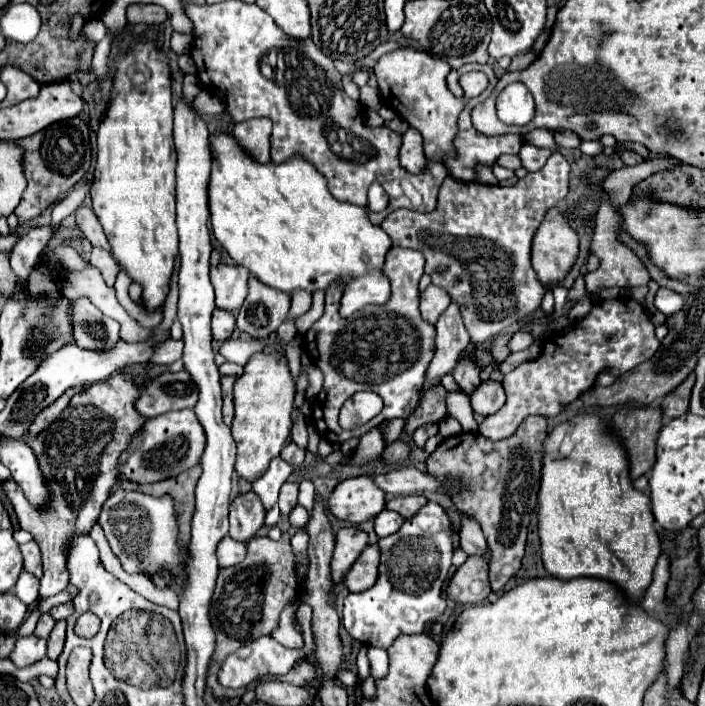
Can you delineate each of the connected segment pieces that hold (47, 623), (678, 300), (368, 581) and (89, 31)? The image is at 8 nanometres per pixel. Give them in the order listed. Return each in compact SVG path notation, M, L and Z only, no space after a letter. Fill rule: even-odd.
M46 613L46 615L42 615L40 617L40 621L38 621L38 625L36 625L36 629L34 629L34 635L36 637L40 637L40 639L46 639L48 635L50 635L50 631L52 631L52 627L54 627L54 619Z
M658 289L656 293L656 299L654 299L654 305L658 311L662 311L664 315L672 315L674 311L680 311L682 309L682 303L684 303L684 297L670 291L670 289Z
M368 545L362 555L354 561L352 569L344 575L342 583L348 587L348 591L366 591L376 583L378 577L378 561L380 561L380 551L378 545Z
M100 19L88 21L88 23L84 25L84 29L82 29L82 39L88 41L88 43L96 43L96 41L100 41L104 35L106 35L106 29L104 29L104 25L102 25Z

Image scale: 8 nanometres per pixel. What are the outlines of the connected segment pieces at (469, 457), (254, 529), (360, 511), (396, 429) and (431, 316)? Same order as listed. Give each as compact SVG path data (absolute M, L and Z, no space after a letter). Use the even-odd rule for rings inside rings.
M530 415L520 423L520 427L512 437L500 441L488 441L486 437L474 433L460 433L448 437L426 461L428 473L432 477L440 481L454 479L458 483L458 493L450 495L458 511L464 511L478 519L486 535L488 547L492 551L490 559L492 591L500 591L520 569L530 515L538 505L540 469L546 437L548 437L546 417Z
M254 491L238 495L230 505L230 537L236 541L250 541L264 525L266 509Z
M362 475L338 483L326 499L326 509L340 521L358 525L376 517L384 509L384 503L384 491L378 489L368 475Z
M390 419L390 421L384 421L384 423L380 425L380 429L384 431L382 435L384 435L386 443L392 443L392 441L396 441L396 439L400 437L400 433L402 433L402 419Z
M428 285L426 291L422 291L420 295L420 313L428 323L436 323L436 319L440 317L440 313L450 305L450 297L444 289L436 287L436 285Z

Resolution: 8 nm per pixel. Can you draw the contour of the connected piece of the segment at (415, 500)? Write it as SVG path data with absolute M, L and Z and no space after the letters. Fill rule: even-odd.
M404 495L404 497L394 497L386 503L386 509L392 509L396 513L400 513L404 519L410 519L412 515L416 515L416 511L426 505L428 499L424 495Z

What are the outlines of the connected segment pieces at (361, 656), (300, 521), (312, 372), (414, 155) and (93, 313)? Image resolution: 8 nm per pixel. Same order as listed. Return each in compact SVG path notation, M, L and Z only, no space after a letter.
M362 645L362 647L360 647L360 651L358 651L358 677L368 677L368 675L370 675L370 673L368 673L370 665L368 665L366 651L368 651L368 647L366 647L366 645Z
M302 505L294 507L294 511L290 513L290 523L294 527L304 527L308 523L308 513L306 513L306 509Z
M314 365L308 369L308 375L310 375L310 387L306 389L306 397L308 397L308 399L314 399L314 397L320 393L320 389L322 389L324 377L322 377L320 369L316 369Z
M410 127L402 135L402 149L400 149L400 165L406 171L420 173L426 167L426 157L422 151L422 135L418 129Z
M88 297L70 299L70 321L74 343L84 349L108 351L120 341L120 325L114 319L104 317Z

